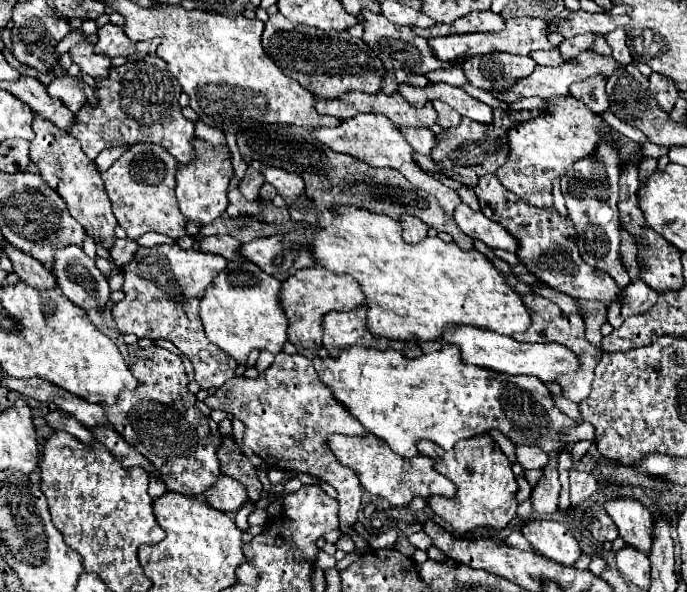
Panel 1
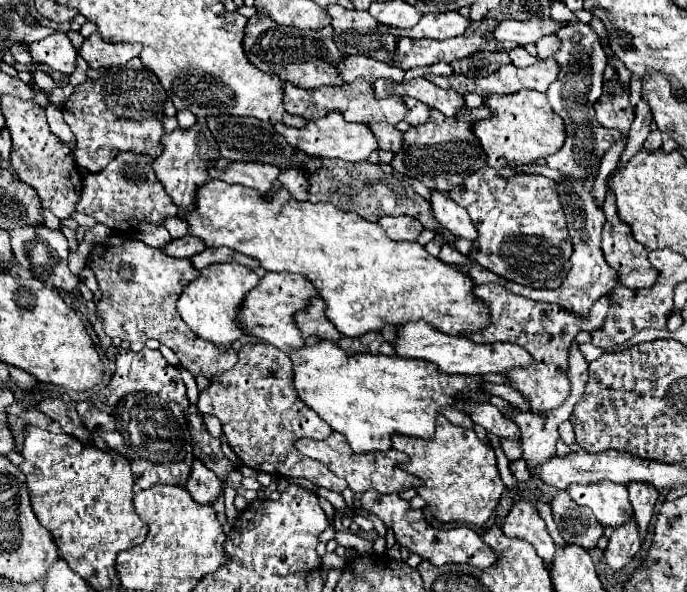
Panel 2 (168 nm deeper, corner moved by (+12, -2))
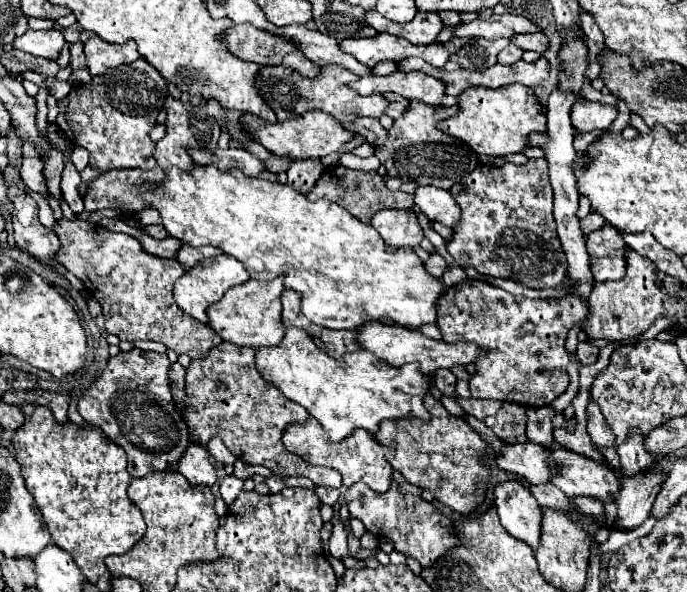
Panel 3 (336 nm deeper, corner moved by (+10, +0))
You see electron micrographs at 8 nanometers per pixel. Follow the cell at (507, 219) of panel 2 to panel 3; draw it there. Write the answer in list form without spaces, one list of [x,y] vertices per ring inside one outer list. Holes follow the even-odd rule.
[[[546,159],[504,167],[478,165],[450,189],[462,209],[462,219],[454,227],[452,241],[446,241],[446,249],[460,267],[468,265],[482,275],[512,279],[530,289],[556,287],[566,279],[568,261],[554,229],[554,193],[546,173]]]

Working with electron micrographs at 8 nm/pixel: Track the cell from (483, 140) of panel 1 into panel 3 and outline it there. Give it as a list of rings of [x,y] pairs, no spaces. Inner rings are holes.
[[[410,101],[406,115],[394,121],[386,145],[376,149],[376,157],[388,169],[390,177],[398,177],[400,181],[416,181],[418,185],[434,185],[448,191],[478,167],[478,155],[468,145],[436,127],[436,123],[448,117],[448,113],[454,109],[456,107],[432,107],[422,101]]]

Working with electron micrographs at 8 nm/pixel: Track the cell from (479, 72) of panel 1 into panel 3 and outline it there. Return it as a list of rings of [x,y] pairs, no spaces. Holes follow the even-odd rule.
[[[470,39],[468,43],[464,43],[464,47],[454,53],[450,59],[454,63],[458,63],[462,69],[468,71],[482,71],[488,69],[492,65],[496,65],[496,57],[502,51],[502,47],[506,45],[506,39],[498,39],[498,41],[486,41],[486,39]]]

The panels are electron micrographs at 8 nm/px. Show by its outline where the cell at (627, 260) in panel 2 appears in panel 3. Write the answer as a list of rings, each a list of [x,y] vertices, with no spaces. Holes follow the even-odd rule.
[[[606,223],[602,229],[586,237],[586,247],[592,257],[594,281],[618,281],[626,277],[626,241],[622,233]]]

